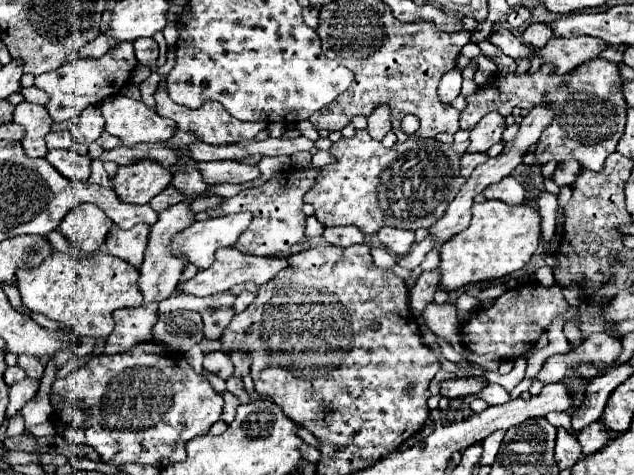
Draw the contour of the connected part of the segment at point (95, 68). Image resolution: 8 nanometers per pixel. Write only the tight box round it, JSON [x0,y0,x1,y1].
[35,42,137,122]

